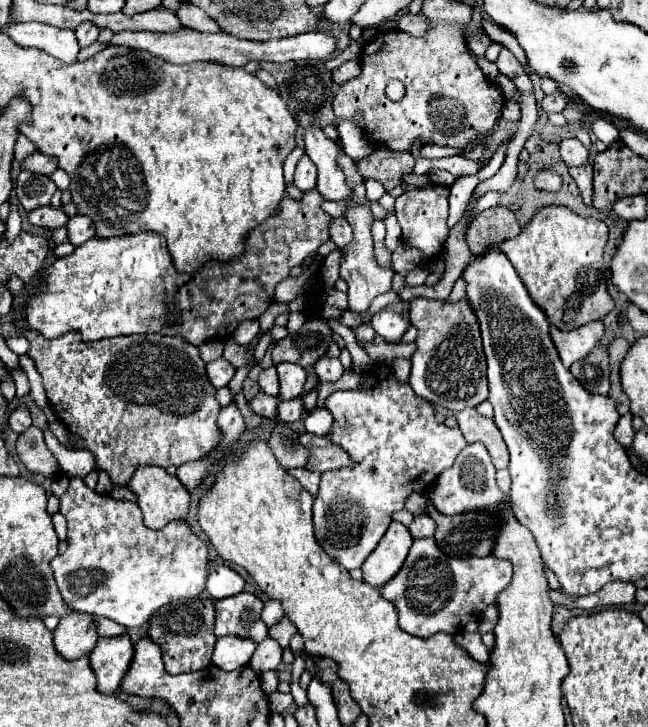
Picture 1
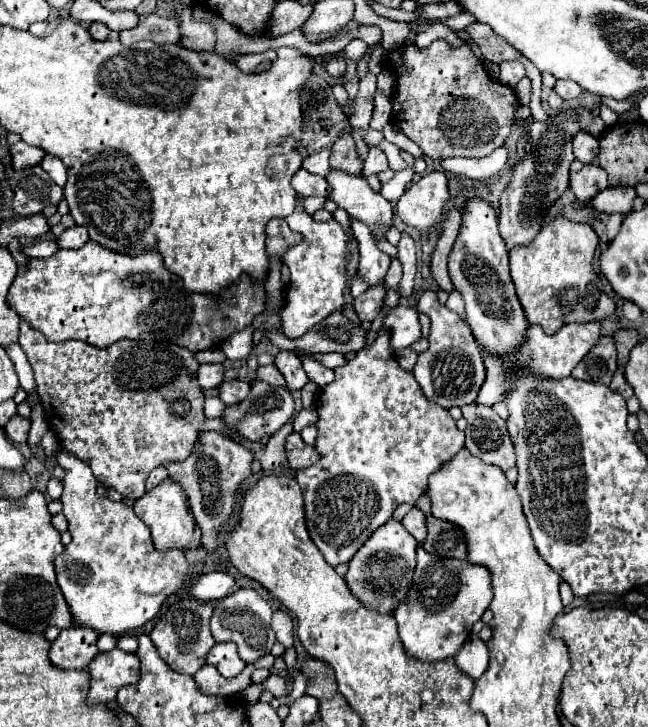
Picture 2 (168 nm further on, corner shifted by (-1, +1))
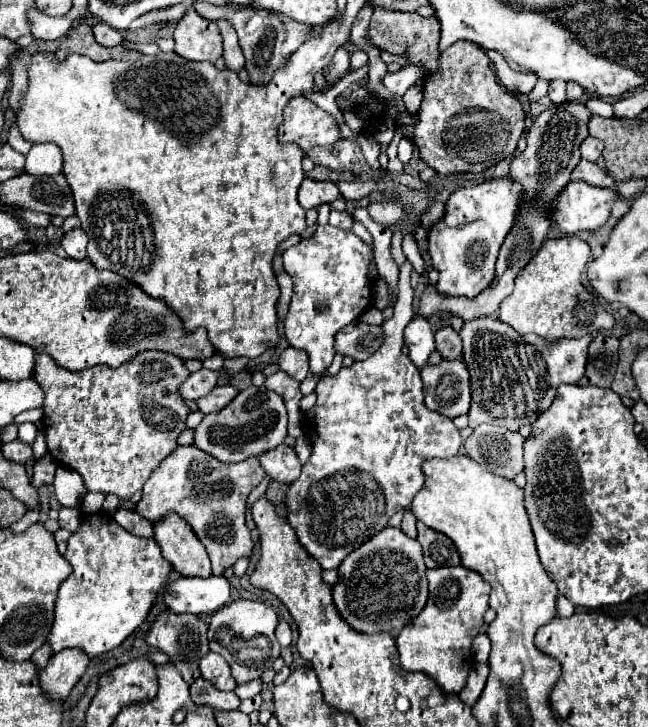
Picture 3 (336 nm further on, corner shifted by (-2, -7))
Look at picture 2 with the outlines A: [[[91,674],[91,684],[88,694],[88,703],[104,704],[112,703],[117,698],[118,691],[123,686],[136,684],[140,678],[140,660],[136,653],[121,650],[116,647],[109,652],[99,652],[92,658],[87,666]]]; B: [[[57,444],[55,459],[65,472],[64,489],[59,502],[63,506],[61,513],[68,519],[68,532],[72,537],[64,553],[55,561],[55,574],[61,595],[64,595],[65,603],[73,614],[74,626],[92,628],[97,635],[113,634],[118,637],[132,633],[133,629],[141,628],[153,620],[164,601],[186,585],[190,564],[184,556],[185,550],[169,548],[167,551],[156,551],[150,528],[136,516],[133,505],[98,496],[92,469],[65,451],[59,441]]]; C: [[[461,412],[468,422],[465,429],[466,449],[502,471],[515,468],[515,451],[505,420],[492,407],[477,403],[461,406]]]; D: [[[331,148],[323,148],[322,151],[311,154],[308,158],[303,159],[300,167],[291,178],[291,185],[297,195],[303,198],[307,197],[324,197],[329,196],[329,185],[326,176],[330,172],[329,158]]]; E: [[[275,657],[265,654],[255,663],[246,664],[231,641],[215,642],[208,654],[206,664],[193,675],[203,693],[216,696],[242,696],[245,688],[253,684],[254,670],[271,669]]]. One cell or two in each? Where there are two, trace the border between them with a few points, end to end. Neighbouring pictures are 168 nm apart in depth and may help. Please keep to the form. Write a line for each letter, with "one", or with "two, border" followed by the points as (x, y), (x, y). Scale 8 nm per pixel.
A: one
B: one
C: one
D: two, border (301, 167), (313, 173), (325, 178)
E: two, border (206, 663), (211, 664), (222, 676), (228, 678), (236, 675), (247, 665)

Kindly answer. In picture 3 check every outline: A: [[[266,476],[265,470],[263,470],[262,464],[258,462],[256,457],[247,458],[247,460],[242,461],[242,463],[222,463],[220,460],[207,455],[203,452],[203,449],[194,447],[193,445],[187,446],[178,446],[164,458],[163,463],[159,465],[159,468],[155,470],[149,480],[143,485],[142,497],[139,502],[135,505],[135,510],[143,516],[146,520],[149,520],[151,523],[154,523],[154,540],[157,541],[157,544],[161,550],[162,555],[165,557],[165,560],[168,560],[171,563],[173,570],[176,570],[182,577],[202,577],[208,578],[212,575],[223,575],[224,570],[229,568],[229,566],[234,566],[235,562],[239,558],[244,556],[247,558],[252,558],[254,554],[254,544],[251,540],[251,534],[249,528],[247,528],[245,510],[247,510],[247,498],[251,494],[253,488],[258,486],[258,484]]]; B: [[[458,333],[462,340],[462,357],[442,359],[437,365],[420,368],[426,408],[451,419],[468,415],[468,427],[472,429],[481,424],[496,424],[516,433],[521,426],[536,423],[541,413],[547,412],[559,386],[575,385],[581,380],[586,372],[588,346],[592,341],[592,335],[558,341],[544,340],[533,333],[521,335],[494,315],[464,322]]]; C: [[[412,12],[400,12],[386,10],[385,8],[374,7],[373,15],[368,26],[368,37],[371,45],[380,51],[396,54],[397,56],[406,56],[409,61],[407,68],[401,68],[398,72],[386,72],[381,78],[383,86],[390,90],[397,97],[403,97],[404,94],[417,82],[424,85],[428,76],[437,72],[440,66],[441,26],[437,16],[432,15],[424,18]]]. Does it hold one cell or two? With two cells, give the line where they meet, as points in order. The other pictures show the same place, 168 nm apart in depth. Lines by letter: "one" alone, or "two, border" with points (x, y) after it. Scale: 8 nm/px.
A: two, border (154, 523), (168, 513), (176, 513), (189, 526), (204, 548), (213, 574)
B: two, border (462, 356), (469, 376), (470, 401), (467, 410), (468, 414)
C: two, border (409, 65), (417, 65), (422, 71), (418, 81)

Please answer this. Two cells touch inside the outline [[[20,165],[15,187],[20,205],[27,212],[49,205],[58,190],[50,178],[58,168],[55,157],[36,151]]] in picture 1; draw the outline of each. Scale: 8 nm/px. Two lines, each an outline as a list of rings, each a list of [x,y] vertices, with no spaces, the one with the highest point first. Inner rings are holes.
[[[40,151],[31,154],[31,156],[27,157],[20,165],[21,170],[47,176],[51,176],[53,171],[58,168],[55,157],[44,155],[44,153],[40,153]]]
[[[21,170],[16,180],[16,197],[27,212],[49,205],[53,194],[58,190],[47,175]]]

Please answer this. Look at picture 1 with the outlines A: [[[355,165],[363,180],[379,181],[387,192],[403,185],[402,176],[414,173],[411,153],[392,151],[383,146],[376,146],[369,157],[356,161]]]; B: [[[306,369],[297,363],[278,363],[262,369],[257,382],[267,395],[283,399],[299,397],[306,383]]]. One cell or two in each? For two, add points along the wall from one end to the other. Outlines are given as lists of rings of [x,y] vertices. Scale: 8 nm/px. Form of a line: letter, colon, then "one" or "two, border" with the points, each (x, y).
A: one
B: two, border (274, 366), (279, 381), (278, 396)

